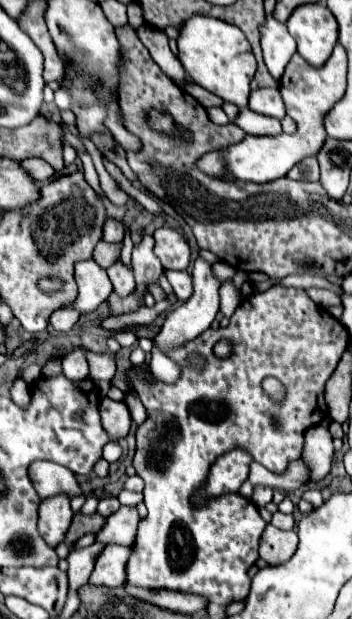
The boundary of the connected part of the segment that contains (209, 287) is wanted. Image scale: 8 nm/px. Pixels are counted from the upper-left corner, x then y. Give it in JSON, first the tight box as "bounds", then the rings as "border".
{"bounds":[154,257,220,351],"border":[[[196,257],[196,261],[194,261],[192,283],[194,283],[194,295],[192,295],[192,299],[188,299],[186,303],[180,303],[178,307],[174,307],[174,311],[168,313],[168,317],[166,317],[160,333],[154,337],[154,343],[160,347],[160,351],[176,349],[182,343],[192,341],[194,337],[198,337],[200,333],[204,333],[210,327],[210,323],[214,321],[214,317],[218,313],[218,287],[220,287],[220,281],[212,273],[212,265],[208,261],[204,261],[202,257]]]}

